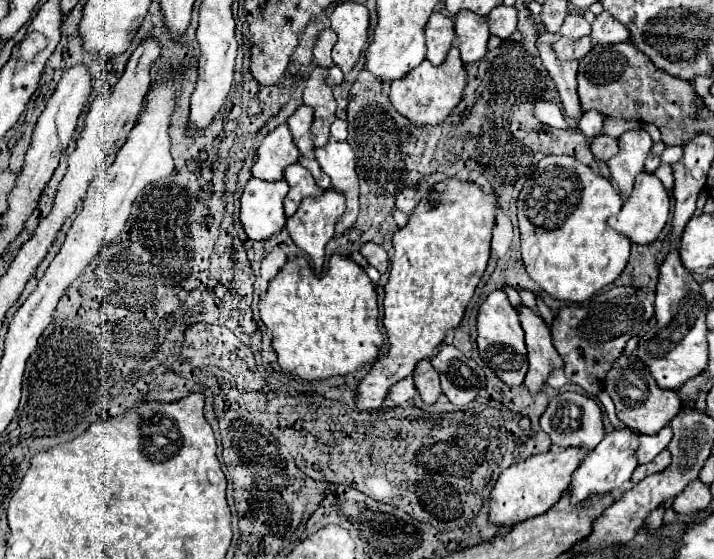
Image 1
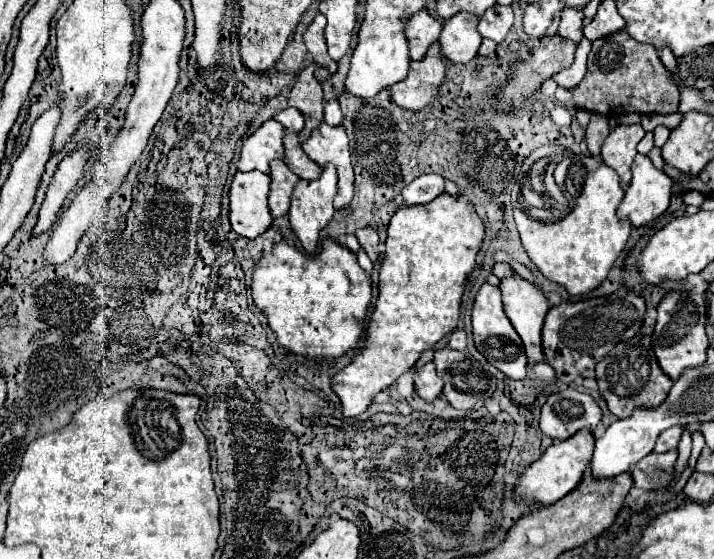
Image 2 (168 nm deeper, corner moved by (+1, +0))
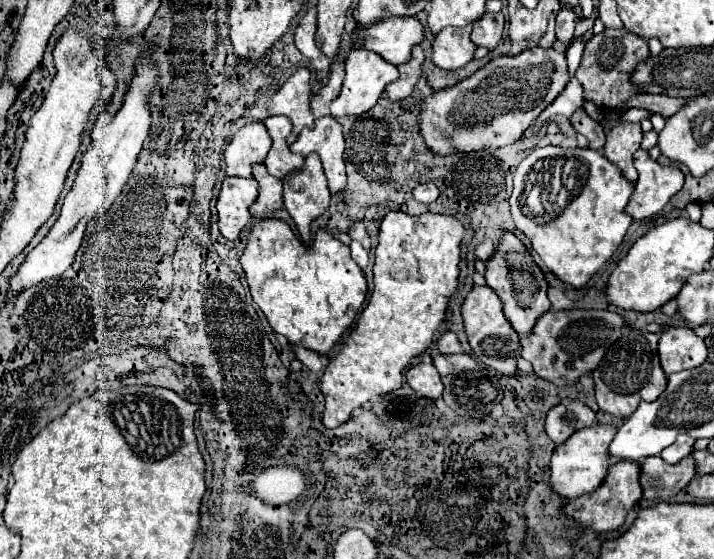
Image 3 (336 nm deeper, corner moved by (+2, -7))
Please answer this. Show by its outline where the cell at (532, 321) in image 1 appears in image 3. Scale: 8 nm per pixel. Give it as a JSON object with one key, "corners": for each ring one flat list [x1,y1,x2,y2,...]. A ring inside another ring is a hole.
{"corners":[[506,232,500,240,500,248,498,252,488,260,486,264,486,274,484,274,488,286,498,294,498,298,502,300,502,308,504,308,504,316,506,320,512,324,512,328,518,332,520,338,530,336,530,330,534,328,536,320,550,310,550,302,546,296,546,280,542,276,542,270,536,266,536,262,532,260,532,256,526,252,526,248,522,246,522,242]]}

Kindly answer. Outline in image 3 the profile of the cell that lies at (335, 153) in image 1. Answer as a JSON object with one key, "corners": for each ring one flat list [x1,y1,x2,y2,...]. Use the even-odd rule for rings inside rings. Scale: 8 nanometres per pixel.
{"corners":[[318,118,314,128,304,128,298,140,290,146,294,154,308,156,316,152,324,164,328,188,332,194,346,188,346,164,344,164,344,136,342,126,332,118]]}

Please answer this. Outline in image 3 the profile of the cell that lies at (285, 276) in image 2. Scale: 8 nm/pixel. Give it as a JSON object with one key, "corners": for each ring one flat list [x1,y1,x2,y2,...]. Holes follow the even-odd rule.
{"corners":[[262,220,254,224,248,234,248,246,240,258,240,264,246,274,246,282,250,286,250,294,254,302,260,306,264,316,268,318,272,330,276,334,286,336,286,340,294,346,304,346,318,354,328,354,338,340,350,330,356,320,362,302,366,300,366,278,358,264,350,258,350,248,336,240,330,232,318,230,316,240,312,240,306,248,302,240,296,238,292,228,282,220]]}

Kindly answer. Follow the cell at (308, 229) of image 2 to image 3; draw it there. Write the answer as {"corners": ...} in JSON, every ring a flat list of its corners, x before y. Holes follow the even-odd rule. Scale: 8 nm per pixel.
{"corners":[[318,154,306,158,302,170,284,178,284,208,292,216,304,242,310,240,310,226,330,206,330,192]]}

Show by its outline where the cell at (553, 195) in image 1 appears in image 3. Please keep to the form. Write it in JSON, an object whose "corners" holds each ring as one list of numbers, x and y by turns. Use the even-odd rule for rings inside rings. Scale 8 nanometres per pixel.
{"corners":[[548,146,528,154,514,172,514,190,510,196,512,220,532,242,534,252,562,280,582,288,620,246,632,218,624,212,634,184,602,154,590,148,576,148,562,154,562,148],[550,182,560,182,568,190,568,204,560,208,550,198]]}

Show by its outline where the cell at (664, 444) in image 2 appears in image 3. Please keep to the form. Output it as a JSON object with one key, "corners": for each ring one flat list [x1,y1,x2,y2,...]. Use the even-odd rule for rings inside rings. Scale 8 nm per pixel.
{"corners":[[680,434,674,444,670,444,668,448,664,448,664,450,660,452,660,456,662,456,668,464,676,464,678,460,686,458,686,456,692,452,692,444,694,444,694,438,690,438,688,434]]}

